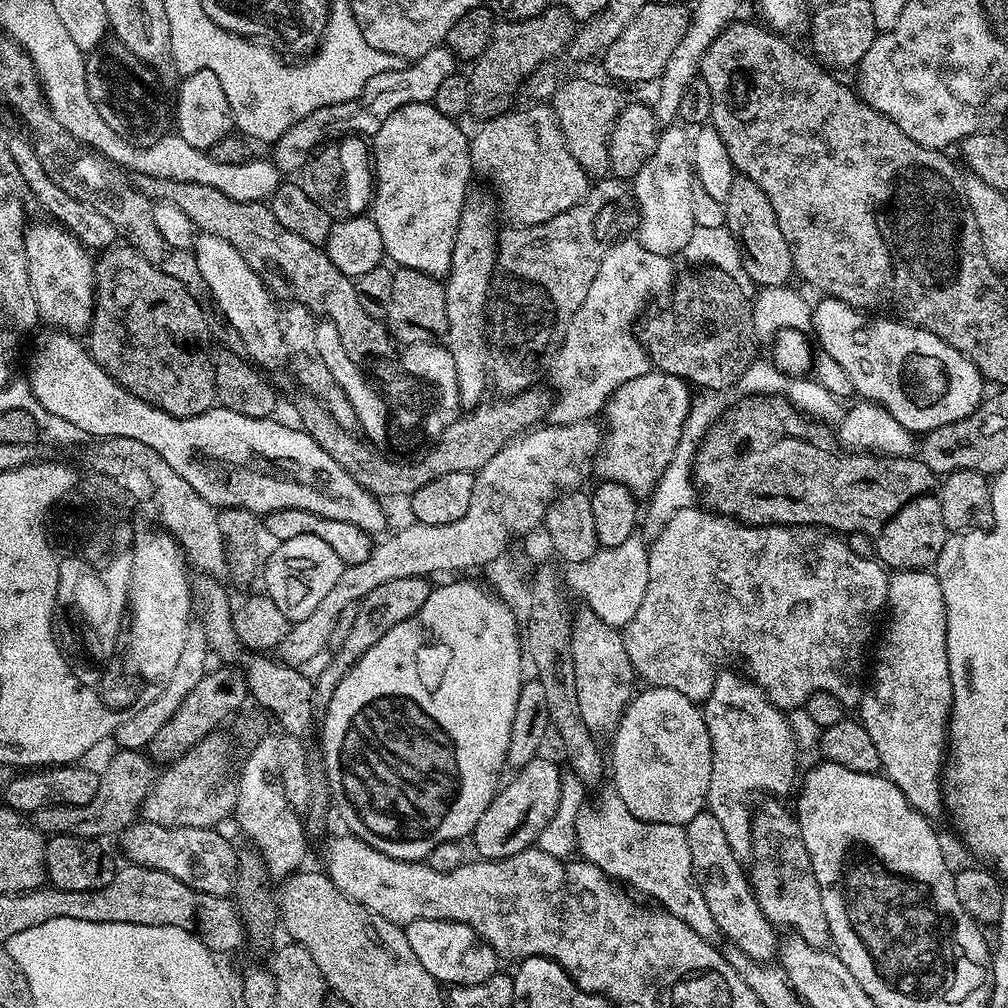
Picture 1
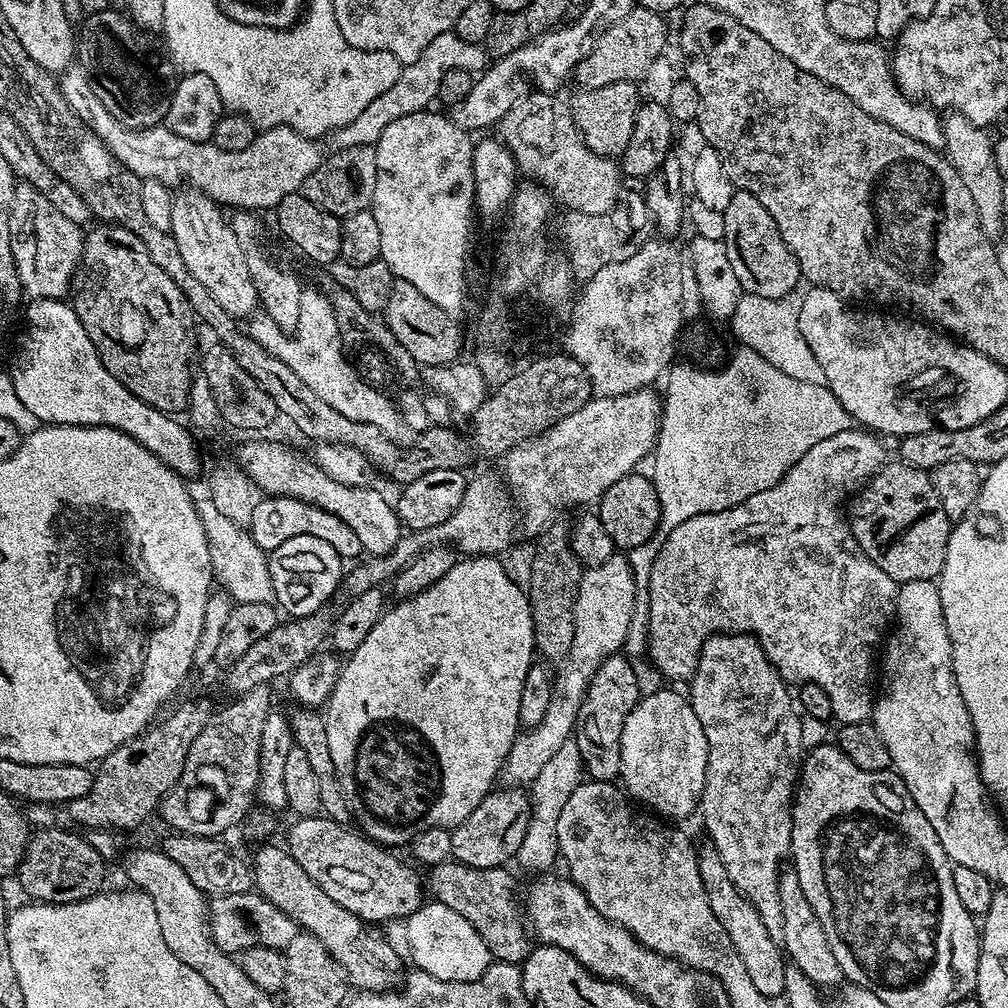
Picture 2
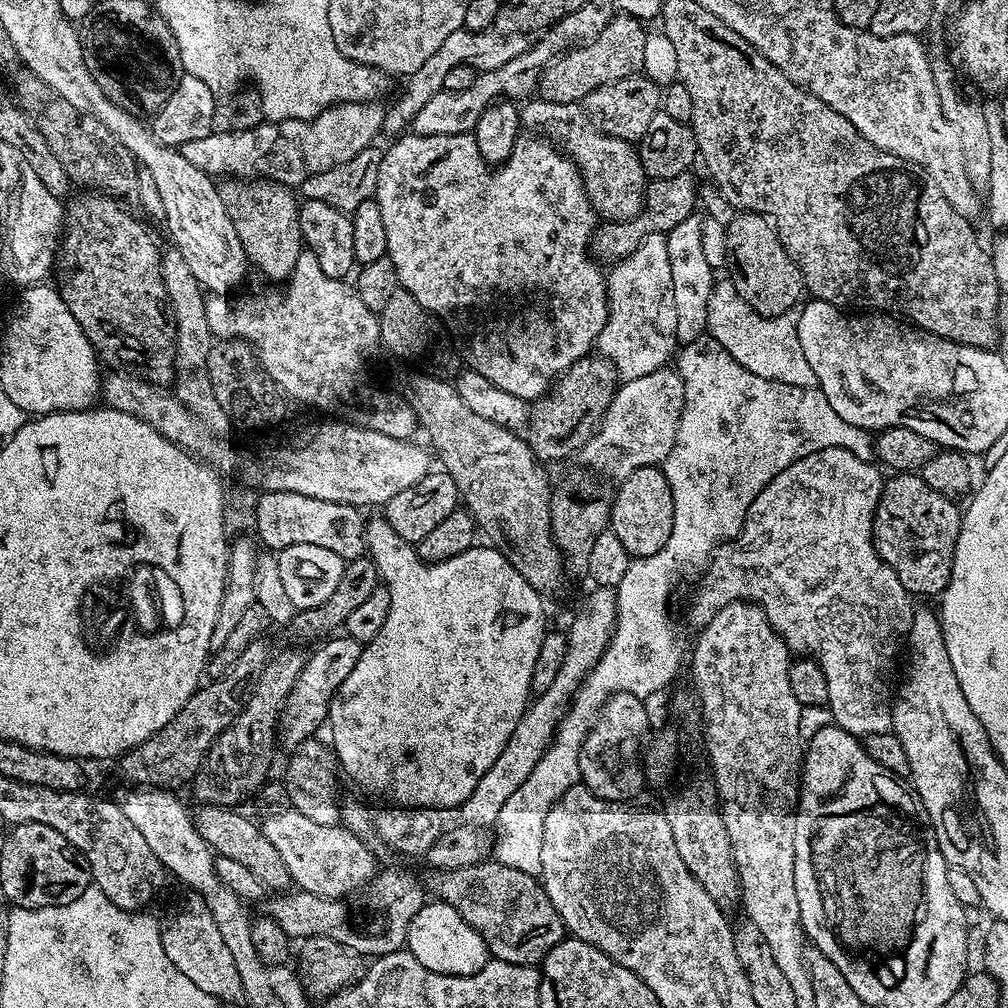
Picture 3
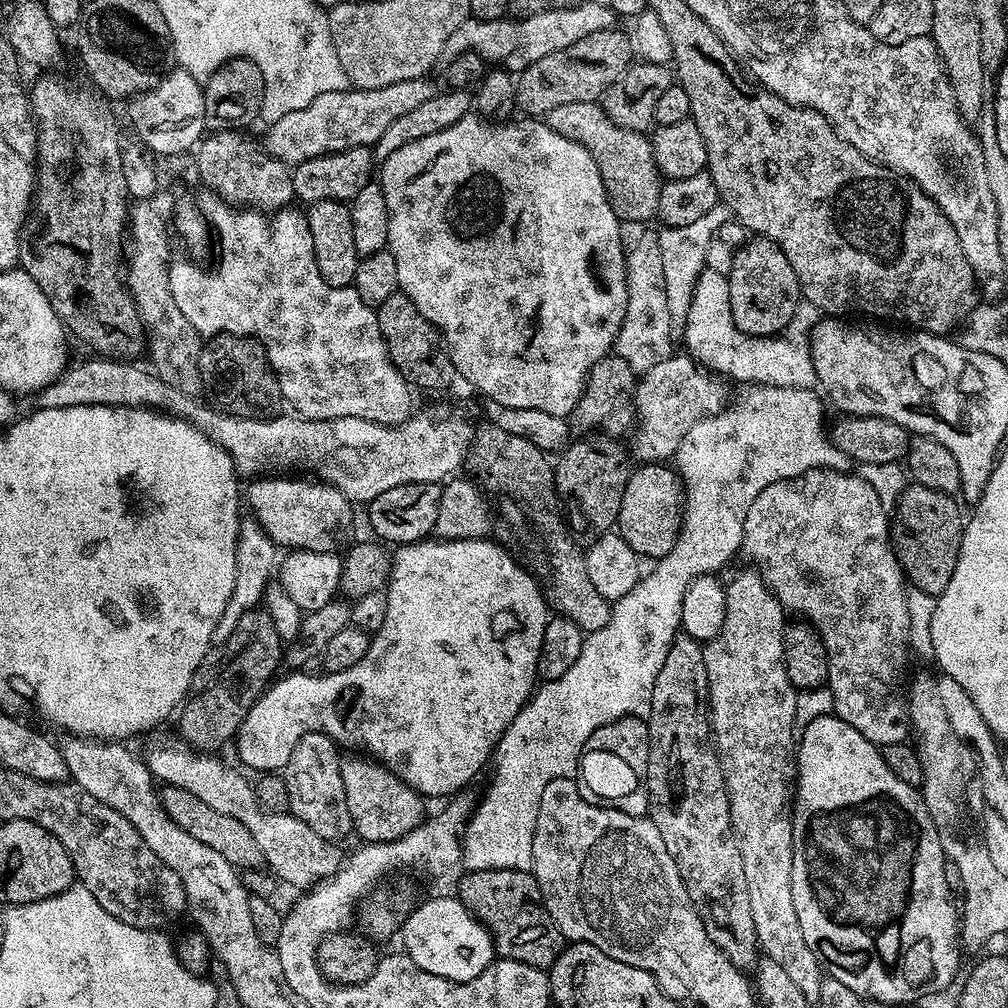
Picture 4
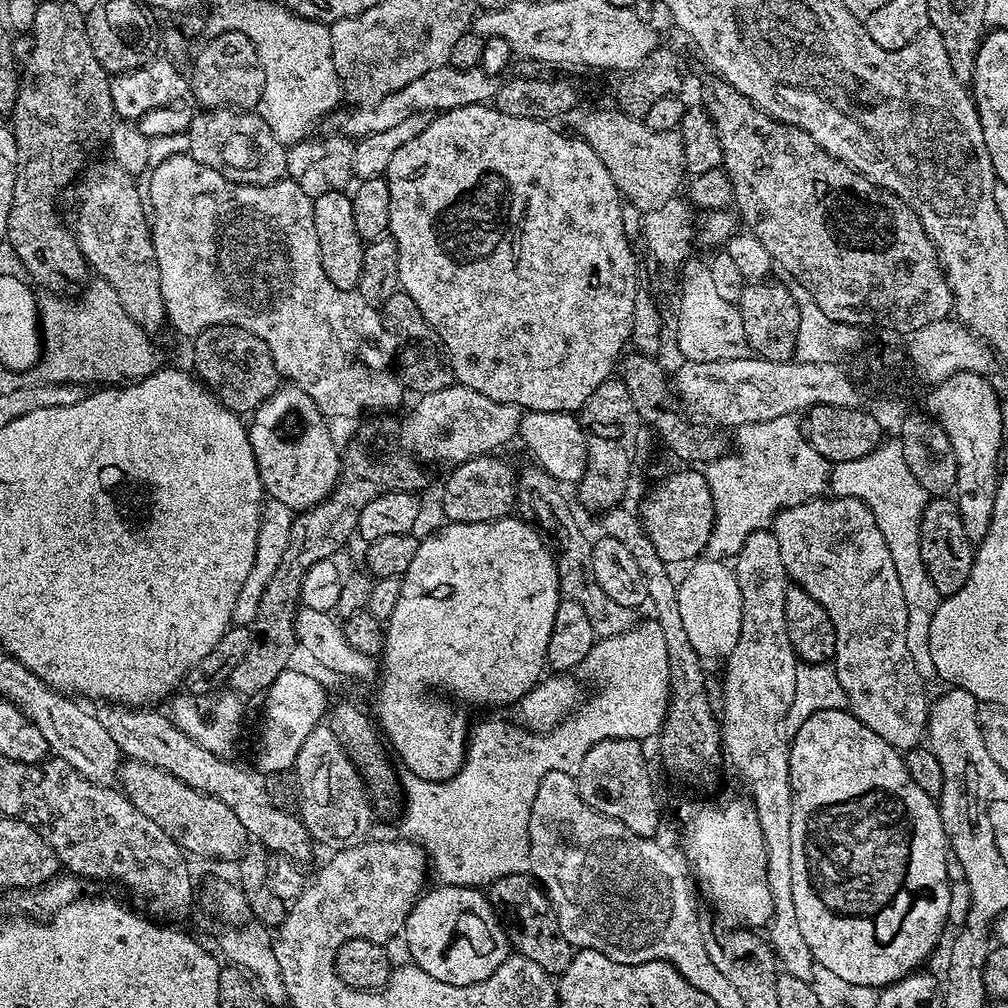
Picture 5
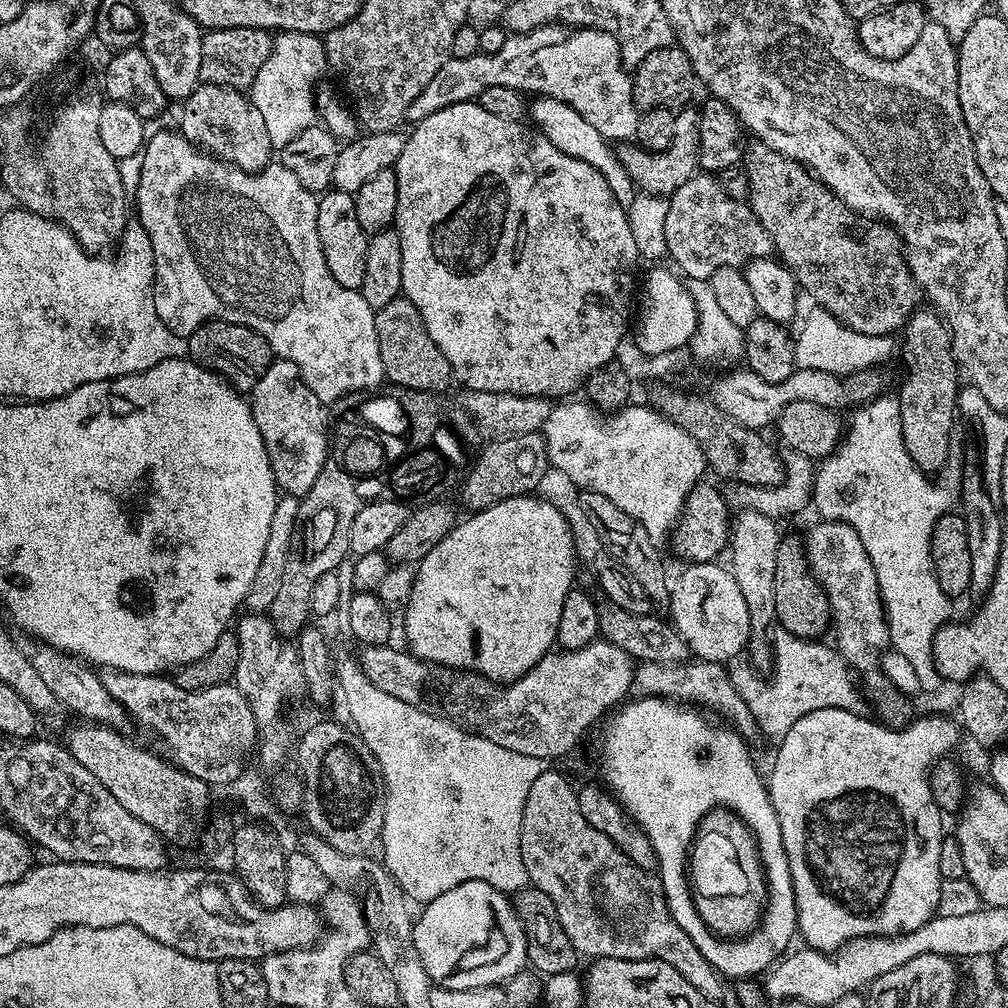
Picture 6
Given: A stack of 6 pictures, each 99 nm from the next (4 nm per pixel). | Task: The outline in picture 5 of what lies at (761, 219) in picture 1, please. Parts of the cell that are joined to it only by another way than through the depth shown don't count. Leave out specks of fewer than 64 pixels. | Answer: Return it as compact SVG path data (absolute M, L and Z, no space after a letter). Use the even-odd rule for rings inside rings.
M745 283L738 301L739 329L751 351L761 360L791 361L796 355L800 304L784 284Z

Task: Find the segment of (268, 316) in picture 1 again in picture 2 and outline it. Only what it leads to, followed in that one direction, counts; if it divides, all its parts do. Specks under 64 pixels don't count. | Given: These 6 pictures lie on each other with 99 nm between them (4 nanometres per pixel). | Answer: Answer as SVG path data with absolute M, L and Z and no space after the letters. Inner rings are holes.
M187 191L177 195L172 202L171 233L174 242L178 242L182 259L186 261L190 274L194 274L194 278L214 294L218 306L222 306L226 314L233 318L251 317L258 308L254 281L246 266L246 254L242 254L242 246L238 246L238 238L234 238L231 223L220 213L223 212L221 205L205 192Z

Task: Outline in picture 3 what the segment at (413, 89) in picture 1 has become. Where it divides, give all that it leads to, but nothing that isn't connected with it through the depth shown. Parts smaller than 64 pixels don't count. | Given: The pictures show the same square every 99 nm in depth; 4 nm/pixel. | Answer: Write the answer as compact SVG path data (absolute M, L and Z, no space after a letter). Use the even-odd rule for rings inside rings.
M465 27L459 28L457 32L450 34L450 38L446 38L446 42L442 42L442 46L438 46L438 50L434 50L434 54L430 54L430 58L426 58L422 70L407 77L405 84L408 85L405 86L404 93L393 102L392 108L390 104L384 113L383 135L388 135L388 138L399 137L411 125L414 114L422 110L423 104L428 99L434 98L434 94L444 91L446 74L454 70L454 66L468 64L475 68L477 73L498 70L498 66L506 66L506 62L510 62L516 56L521 56L528 47L530 47L528 36L501 36L495 30L470 32Z

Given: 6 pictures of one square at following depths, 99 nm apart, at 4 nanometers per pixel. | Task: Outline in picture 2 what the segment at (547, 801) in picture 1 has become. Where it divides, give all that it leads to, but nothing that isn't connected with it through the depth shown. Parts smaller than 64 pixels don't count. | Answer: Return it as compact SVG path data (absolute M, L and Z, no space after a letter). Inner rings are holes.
M506 786L499 790L489 792L487 798L478 806L474 806L474 810L470 814L470 818L466 818L458 827L451 829L452 833L452 854L451 859L458 864L466 866L474 866L475 868L503 868L509 862L508 859L515 857L520 851L522 842L526 838L526 830L528 829L528 817L532 815L532 805L530 796L523 787Z

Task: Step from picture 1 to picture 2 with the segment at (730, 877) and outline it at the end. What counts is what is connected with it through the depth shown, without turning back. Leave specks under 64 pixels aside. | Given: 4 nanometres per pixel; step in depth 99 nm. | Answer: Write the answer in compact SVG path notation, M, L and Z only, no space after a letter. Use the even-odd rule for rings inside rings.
M710 842L705 843L705 848L699 849L696 861L698 862L698 874L702 874L702 886L706 890L706 898L710 898L710 910L714 910L714 918L718 918L718 922L722 922L722 930L726 930L726 938L730 938L730 942L734 942L734 950L738 950L738 958L742 958L742 966L746 966L746 974L750 974L750 982L754 982L758 994L769 998L783 997L786 986L786 970L789 965L786 963L786 956L781 945L774 938L770 938L770 930L766 930L766 926L762 926L762 918L758 914L758 910L754 910L750 901L736 889L734 882L730 882L730 874L726 874L726 866L722 866L722 858L716 847Z

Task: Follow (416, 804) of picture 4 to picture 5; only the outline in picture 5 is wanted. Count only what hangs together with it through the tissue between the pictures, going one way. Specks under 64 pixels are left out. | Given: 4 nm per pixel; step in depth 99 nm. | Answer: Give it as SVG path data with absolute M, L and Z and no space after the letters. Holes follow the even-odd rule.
M333 703L326 716L326 726L330 730L334 730L334 738L338 738L338 742L342 742L350 762L354 762L354 766L359 770L364 784L368 787L368 798L372 802L373 809L379 815L381 812L384 816L394 815L393 817L395 817L402 808L402 780L399 775L396 777L396 772L392 769L391 762L388 761L389 753L378 737L373 721L369 717L368 720L352 704Z

